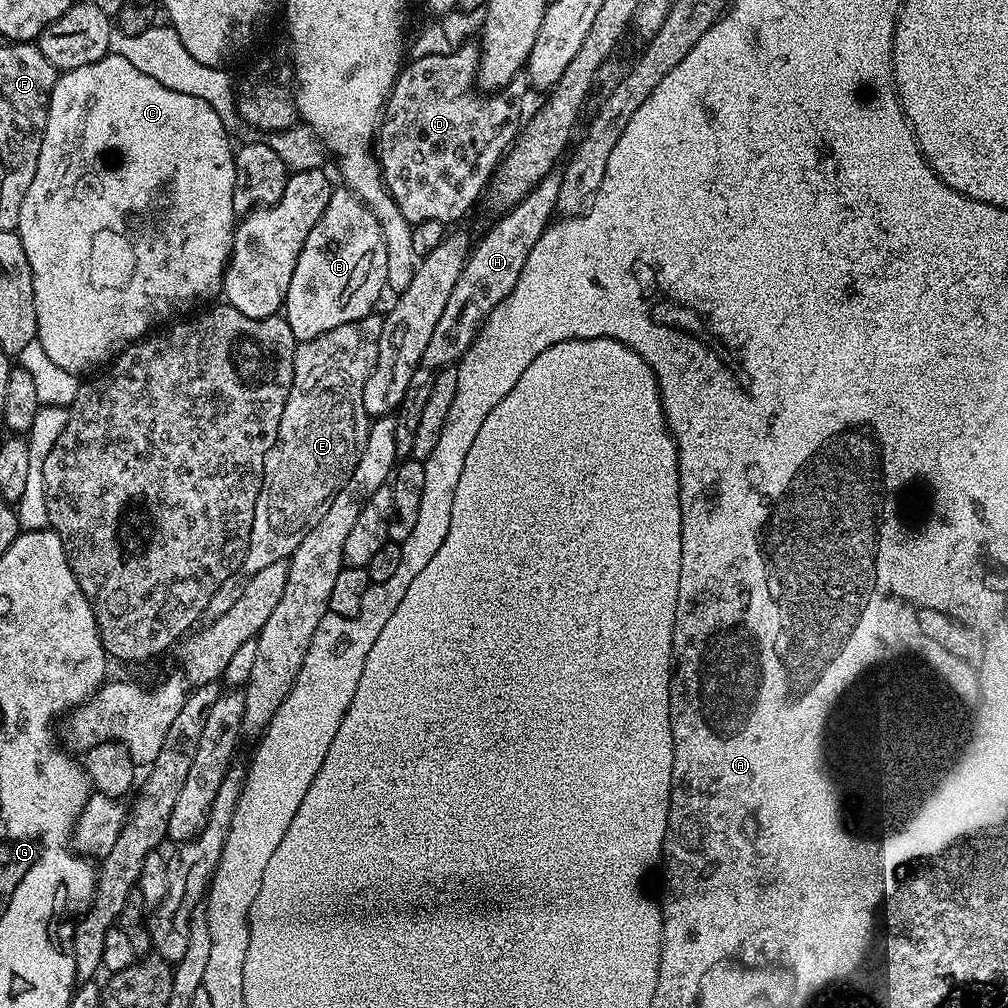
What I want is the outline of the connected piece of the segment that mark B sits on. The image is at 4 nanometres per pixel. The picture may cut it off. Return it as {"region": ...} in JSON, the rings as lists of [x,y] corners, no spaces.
{"region":[[[337,187],[330,202],[326,202],[322,218],[318,218],[318,226],[310,230],[310,238],[306,238],[302,254],[298,254],[298,262],[294,266],[294,274],[290,278],[290,286],[284,299],[282,315],[288,321],[297,342],[313,340],[334,330],[334,326],[346,326],[346,322],[373,315],[375,308],[372,307],[385,292],[386,242],[384,235],[380,233],[378,218],[374,218],[372,211],[347,188]]]}

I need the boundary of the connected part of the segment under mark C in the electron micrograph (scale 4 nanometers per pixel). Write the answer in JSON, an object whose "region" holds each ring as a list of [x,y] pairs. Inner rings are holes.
{"region":[[[109,54],[98,62],[90,62],[90,66],[78,66],[57,75],[48,103],[46,130],[42,138],[42,150],[38,154],[38,170],[34,170],[34,182],[30,182],[26,198],[22,198],[22,210],[15,226],[15,231],[20,233],[22,250],[26,250],[34,278],[36,339],[40,340],[47,356],[57,366],[77,374],[91,373],[107,365],[129,344],[149,335],[159,320],[171,321],[171,316],[182,311],[187,304],[203,296],[212,296],[215,292],[217,295],[221,291],[224,270],[232,255],[232,234],[238,223],[238,213],[234,206],[236,153],[234,144],[228,141],[228,132],[229,129],[214,106],[202,98],[194,98],[190,94],[170,90],[162,86],[162,82],[154,82],[154,78],[142,74],[142,70],[134,70],[134,66],[130,66],[130,62],[121,56]]]}

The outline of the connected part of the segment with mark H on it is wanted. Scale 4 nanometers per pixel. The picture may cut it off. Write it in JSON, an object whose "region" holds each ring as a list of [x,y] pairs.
{"region":[[[553,172],[546,178],[540,179],[530,194],[520,200],[515,207],[507,209],[501,215],[503,217],[483,236],[477,246],[475,243],[471,249],[464,263],[463,272],[450,292],[445,309],[442,310],[442,316],[434,326],[429,345],[422,352],[422,358],[414,370],[410,386],[407,387],[406,397],[397,411],[395,452],[399,459],[407,459],[412,453],[414,434],[417,432],[419,419],[422,418],[422,411],[430,391],[434,388],[437,375],[443,369],[453,367],[464,356],[476,339],[485,317],[492,312],[494,306],[509,296],[510,290],[517,284],[530,250],[537,244],[538,238],[555,215],[560,189],[559,173]]]}

